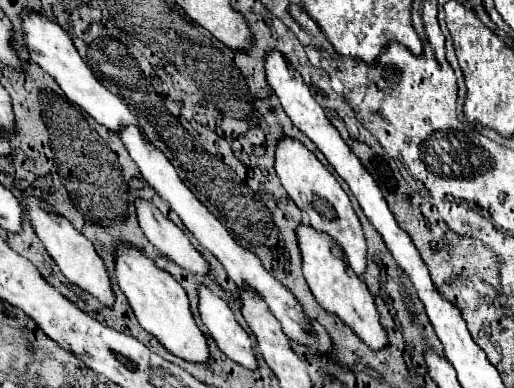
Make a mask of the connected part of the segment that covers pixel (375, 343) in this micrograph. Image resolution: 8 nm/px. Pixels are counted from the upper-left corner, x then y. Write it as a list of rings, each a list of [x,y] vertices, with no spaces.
[[[307,223],[299,225],[297,237],[299,237],[299,245],[301,245],[301,255],[303,255],[303,275],[309,283],[311,293],[315,295],[317,303],[325,311],[341,317],[341,321],[373,351],[379,351],[385,345],[389,345],[389,337],[379,321],[379,311],[375,307],[375,301],[373,301],[367,285],[353,273],[353,269],[347,267],[341,247],[337,247],[337,243],[329,235],[309,229]]]

